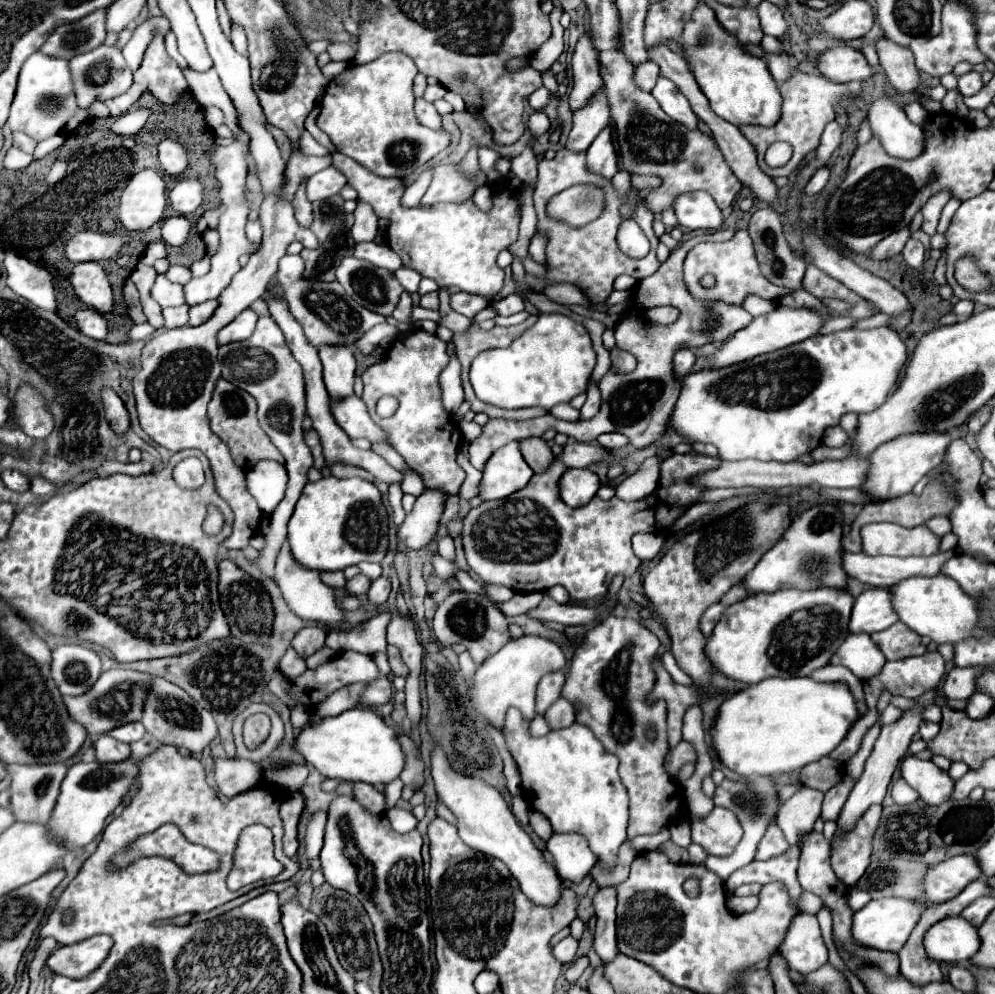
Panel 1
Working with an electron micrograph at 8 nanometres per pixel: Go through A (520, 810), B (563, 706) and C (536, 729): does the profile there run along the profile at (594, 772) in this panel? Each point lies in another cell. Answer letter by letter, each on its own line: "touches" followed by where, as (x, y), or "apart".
A: touches (526, 800)
B: touches (564, 726)
C: touches (532, 734)

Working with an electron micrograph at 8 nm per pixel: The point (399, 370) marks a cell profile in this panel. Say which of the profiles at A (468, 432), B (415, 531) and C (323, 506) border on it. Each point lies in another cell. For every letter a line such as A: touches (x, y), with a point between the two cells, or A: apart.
A: touches (460, 432)
B: touches (437, 488)
C: apart

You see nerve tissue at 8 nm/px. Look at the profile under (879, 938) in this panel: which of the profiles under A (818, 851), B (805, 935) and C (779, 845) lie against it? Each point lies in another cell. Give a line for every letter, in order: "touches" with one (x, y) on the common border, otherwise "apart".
A: touches (851, 928)
B: apart
C: apart

